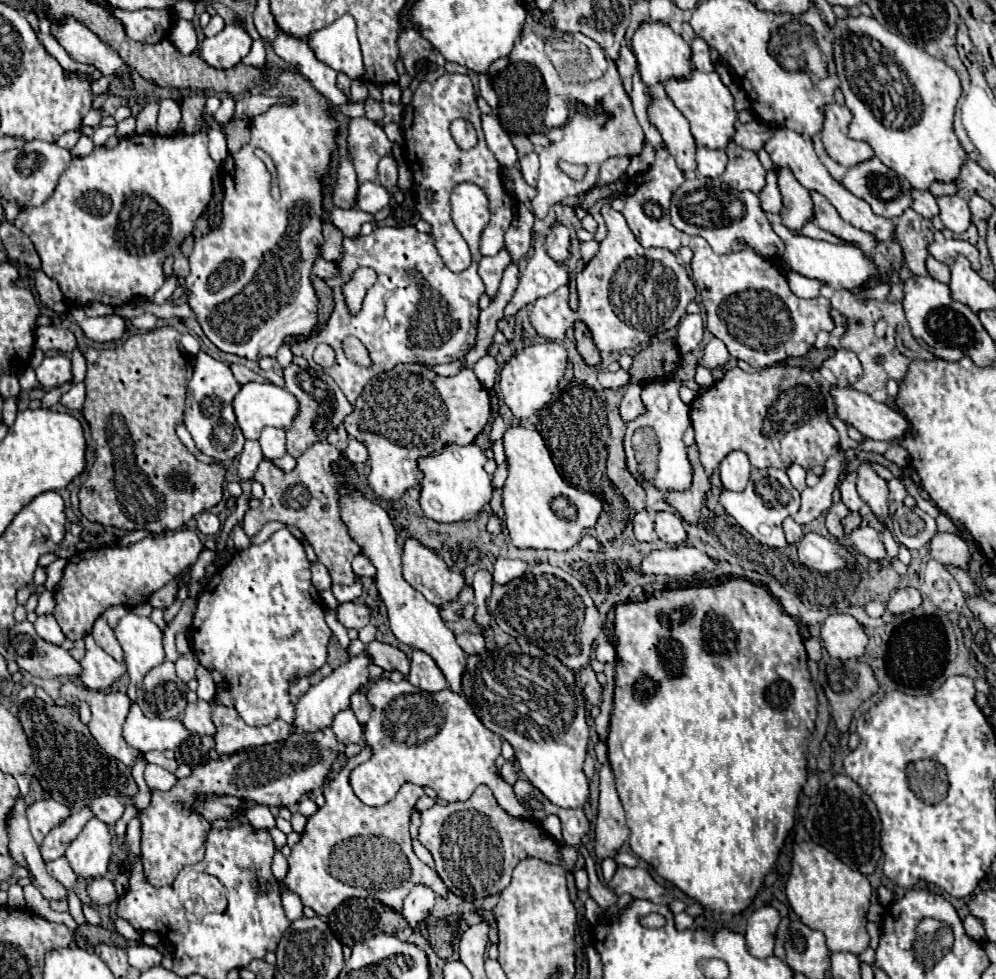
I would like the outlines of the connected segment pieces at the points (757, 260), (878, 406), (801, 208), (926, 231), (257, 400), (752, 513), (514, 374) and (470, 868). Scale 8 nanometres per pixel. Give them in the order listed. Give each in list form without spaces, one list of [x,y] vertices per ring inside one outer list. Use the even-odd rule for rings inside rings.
[[[692,236],[688,246],[694,252],[690,268],[706,308],[706,328],[726,344],[732,358],[744,360],[754,368],[768,368],[790,356],[804,356],[814,346],[820,330],[830,332],[834,328],[830,300],[798,298],[788,288],[776,260],[766,260],[752,248],[716,254],[700,236]],[[720,304],[722,320],[718,316]]]
[[[832,386],[830,396],[836,404],[838,418],[860,430],[866,438],[890,442],[894,438],[900,440],[908,430],[908,422],[898,410],[872,400],[864,392]]]
[[[778,168],[778,188],[784,200],[784,208],[780,212],[782,224],[788,230],[800,230],[812,218],[812,198],[810,192],[794,178],[792,170]]]
[[[908,208],[894,224],[894,240],[902,246],[904,262],[916,276],[926,274],[926,258],[928,258],[928,244],[934,240],[934,226],[924,216],[916,214]]]
[[[246,382],[240,386],[240,392],[234,396],[234,414],[238,426],[242,428],[244,436],[250,440],[258,440],[264,426],[288,428],[296,410],[298,410],[296,398],[286,388],[280,388],[272,382]]]
[[[748,482],[746,490],[742,492],[722,490],[718,502],[760,544],[766,544],[772,548],[788,546],[782,532],[784,516],[780,514],[780,510],[766,506],[762,496],[758,496],[756,490],[752,490],[752,482]]]
[[[558,342],[532,344],[502,364],[498,388],[512,414],[516,418],[528,418],[550,402],[552,394],[558,388],[558,382],[564,376],[564,370],[566,370],[566,350]]]
[[[486,785],[479,786],[466,802],[444,806],[434,804],[430,810],[424,810],[418,840],[430,850],[436,862],[436,872],[446,888],[452,888],[452,894],[462,896],[464,900],[500,894],[510,886],[512,870],[526,858],[538,858],[548,864],[562,864],[560,844],[542,832],[542,826],[536,822],[508,816],[496,804]]]

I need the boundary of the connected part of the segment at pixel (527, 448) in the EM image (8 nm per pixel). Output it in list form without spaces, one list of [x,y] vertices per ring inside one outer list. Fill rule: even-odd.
[[[512,424],[504,432],[502,442],[508,466],[508,478],[502,488],[502,506],[512,544],[516,548],[552,548],[558,552],[576,546],[582,532],[596,524],[602,512],[602,500],[590,492],[568,486],[560,478],[536,428]]]

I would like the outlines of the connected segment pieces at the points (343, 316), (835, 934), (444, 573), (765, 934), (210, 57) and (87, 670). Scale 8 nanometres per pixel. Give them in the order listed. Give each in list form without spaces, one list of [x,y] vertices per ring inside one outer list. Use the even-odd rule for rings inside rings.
[[[464,182],[452,191],[450,201],[454,226],[458,228],[471,251],[472,262],[468,270],[460,274],[450,272],[434,246],[434,238],[430,234],[420,234],[414,226],[376,227],[370,236],[344,238],[342,260],[338,262],[342,274],[326,280],[326,284],[332,288],[334,310],[324,328],[290,346],[292,352],[296,356],[304,356],[312,368],[316,368],[316,364],[312,362],[314,348],[322,342],[332,346],[336,352],[336,362],[332,368],[326,370],[326,374],[334,378],[350,404],[356,402],[362,388],[376,374],[392,370],[396,364],[448,364],[454,360],[462,360],[476,344],[480,314],[478,300],[484,292],[484,284],[476,268],[482,258],[482,254],[478,252],[480,232],[490,220],[488,198],[478,186]],[[360,266],[374,268],[378,280],[368,290],[362,312],[358,316],[350,316],[340,286]],[[346,336],[356,336],[360,342],[364,342],[372,360],[370,368],[360,366],[344,356],[342,342]]]
[[[798,842],[792,850],[792,870],[786,882],[786,898],[794,914],[812,930],[820,930],[826,936],[826,944],[830,952],[850,952],[860,954],[868,948],[866,934],[866,912],[870,906],[872,888],[864,874],[850,870],[840,858],[836,858],[830,850],[814,844],[814,842]]]
[[[414,538],[404,544],[402,574],[414,590],[422,592],[424,598],[436,606],[454,600],[464,586],[462,574],[448,568],[434,550],[420,546]]]
[[[764,906],[756,910],[746,924],[746,946],[748,952],[756,958],[768,958],[772,956],[774,948],[774,934],[780,922],[778,910]]]
[[[228,24],[222,32],[212,38],[206,38],[200,48],[200,56],[218,70],[234,68],[250,52],[252,36],[242,28]]]
[[[92,636],[84,638],[84,642],[86,642],[86,654],[80,660],[80,666],[82,666],[80,680],[90,690],[108,690],[114,684],[114,680],[122,676],[124,666],[116,662],[112,656],[108,656],[94,642]]]

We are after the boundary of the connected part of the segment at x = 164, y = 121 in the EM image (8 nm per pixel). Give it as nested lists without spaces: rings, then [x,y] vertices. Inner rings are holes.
[[[166,98],[160,102],[160,114],[158,114],[158,134],[172,136],[178,132],[180,122],[180,104],[174,98]]]

